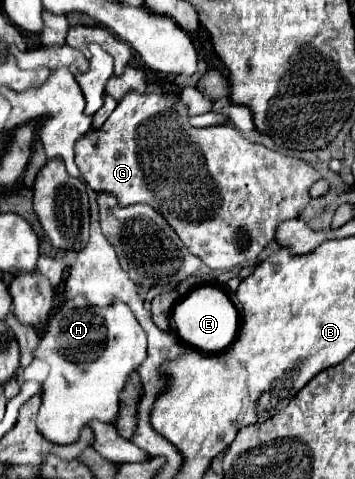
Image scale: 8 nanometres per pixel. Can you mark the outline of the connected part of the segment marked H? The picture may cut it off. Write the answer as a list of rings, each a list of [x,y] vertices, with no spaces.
[[[84,296],[64,300],[50,316],[34,358],[50,364],[50,374],[42,382],[42,404],[38,410],[38,430],[54,444],[72,444],[82,426],[92,418],[114,422],[118,414],[118,396],[132,370],[146,358],[146,334],[130,308],[114,300],[106,308],[80,304]]]

